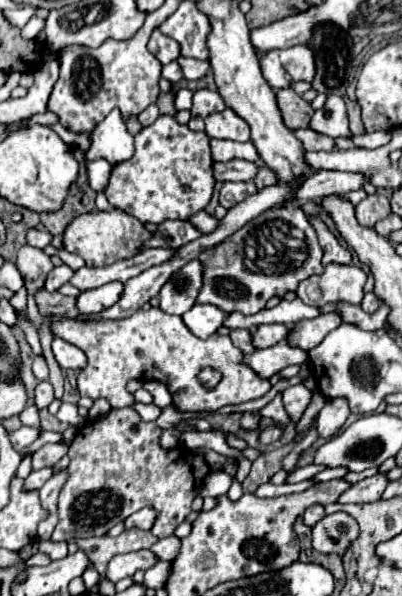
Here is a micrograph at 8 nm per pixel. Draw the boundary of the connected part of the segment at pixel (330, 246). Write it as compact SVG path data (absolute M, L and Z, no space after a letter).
M312 219L310 221L318 233L318 239L320 239L320 247L324 251L324 257L322 257L322 265L328 265L328 263L340 263L340 265L350 265L352 263L352 255L346 247L342 247L338 243L338 239L326 229L326 225L320 221L320 219Z

